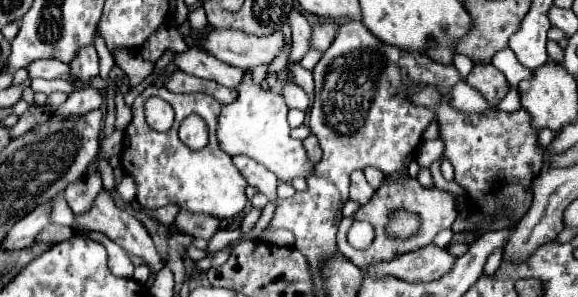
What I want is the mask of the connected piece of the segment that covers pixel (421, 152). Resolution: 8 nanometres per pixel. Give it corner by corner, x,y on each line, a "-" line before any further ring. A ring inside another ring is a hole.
440,138
424,141
418,148
416,162
420,167
429,168
430,164
443,156
443,153
444,143

